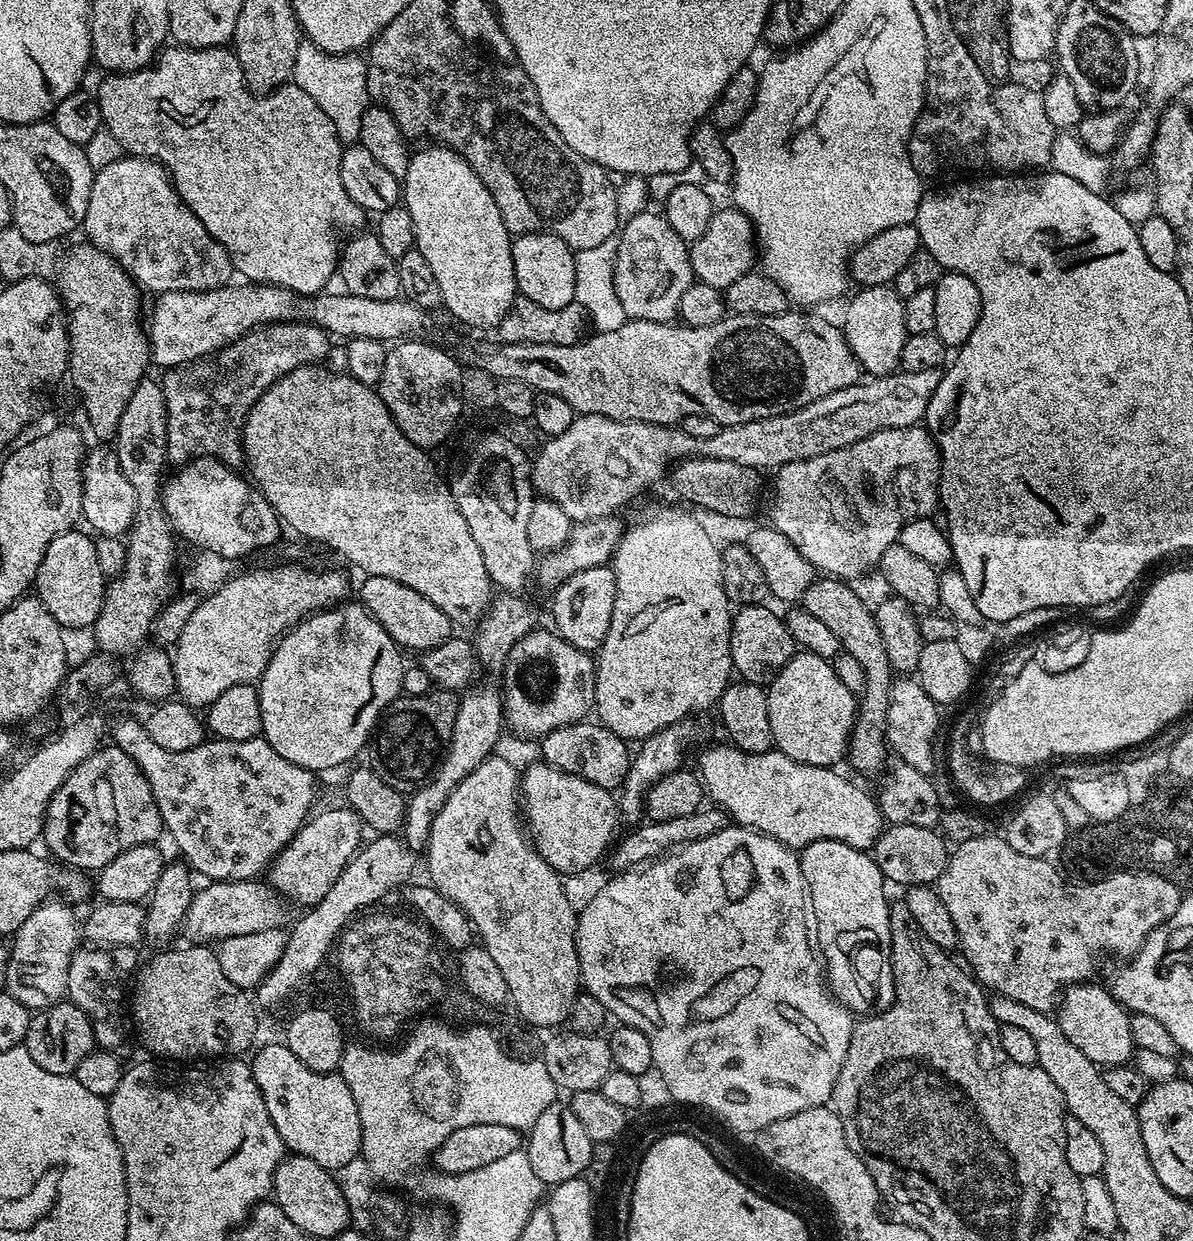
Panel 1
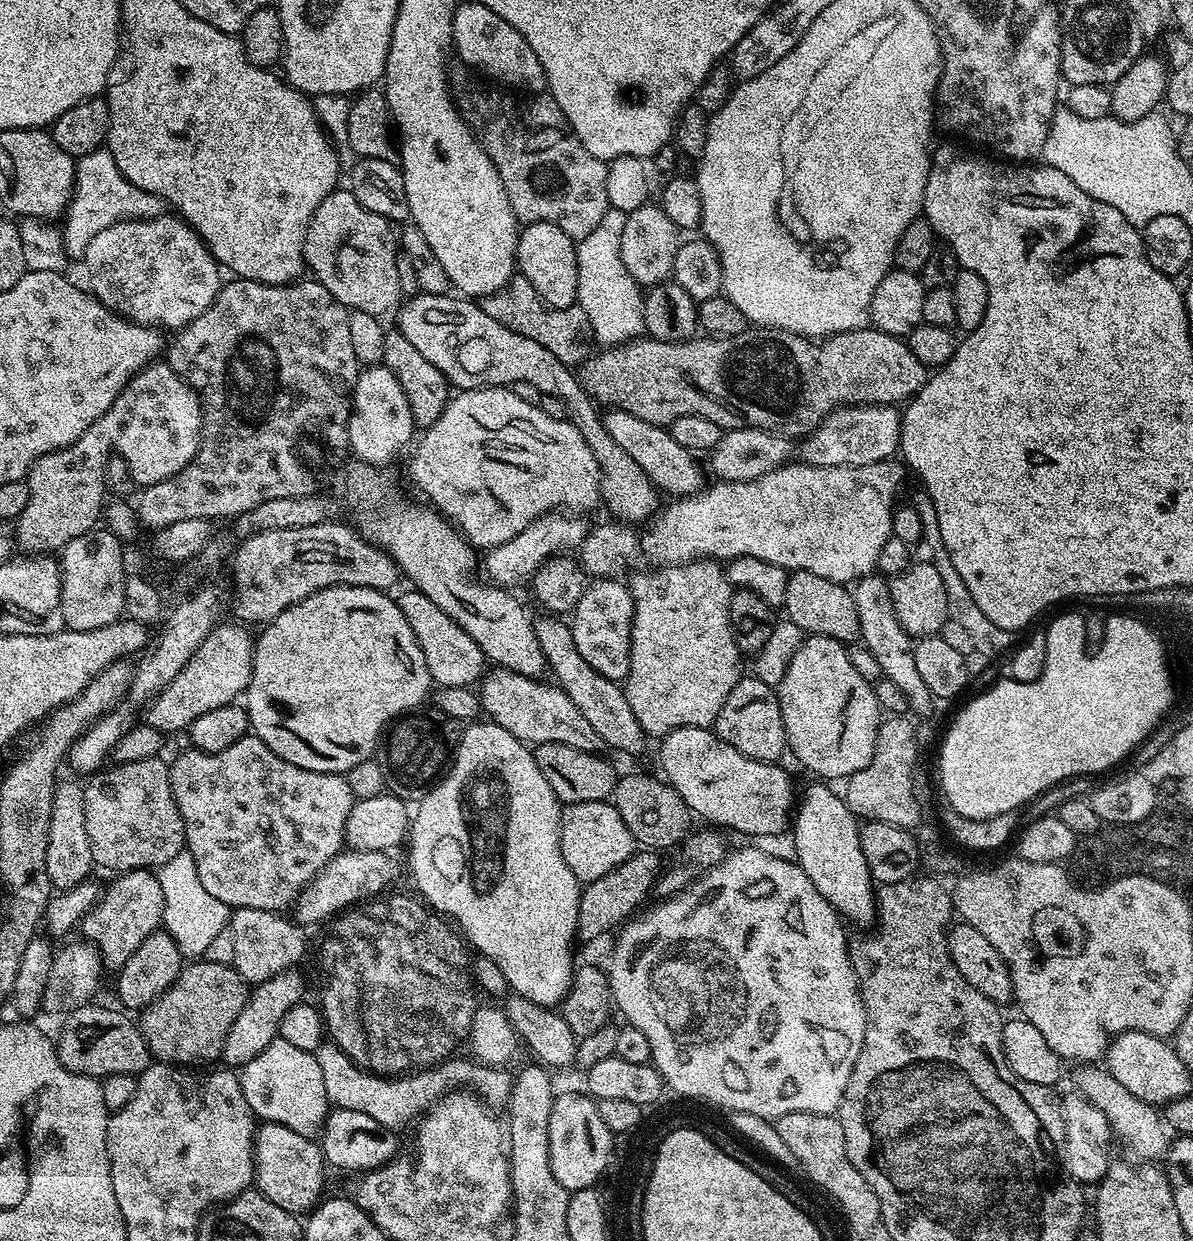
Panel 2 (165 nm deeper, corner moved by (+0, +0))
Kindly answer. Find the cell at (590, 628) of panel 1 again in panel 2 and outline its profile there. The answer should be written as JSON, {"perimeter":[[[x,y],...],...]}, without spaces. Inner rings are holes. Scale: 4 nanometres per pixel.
{"perimeter":[[[596,578],[585,587],[584,593],[578,598],[576,609],[570,614],[570,627],[574,634],[574,646],[602,678],[610,678],[617,682],[623,681],[628,675],[630,666],[630,634],[632,633],[632,619],[634,618],[634,604],[629,585],[620,578]]]}

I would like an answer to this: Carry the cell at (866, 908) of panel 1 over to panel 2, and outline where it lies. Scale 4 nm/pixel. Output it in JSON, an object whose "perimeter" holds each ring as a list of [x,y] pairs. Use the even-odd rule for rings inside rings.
{"perimeter":[[[812,782],[808,789],[799,797],[794,808],[794,823],[791,825],[792,844],[796,847],[795,863],[814,882],[818,894],[830,902],[837,913],[849,925],[857,924],[864,928],[867,924],[875,925],[876,892],[866,858],[860,849],[860,828],[858,818],[852,813],[851,807],[844,803],[839,791],[831,792],[824,782]]]}

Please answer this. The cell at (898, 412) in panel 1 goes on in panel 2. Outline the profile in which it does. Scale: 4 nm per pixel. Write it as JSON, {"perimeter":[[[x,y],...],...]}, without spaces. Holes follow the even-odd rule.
{"perimeter":[[[862,404],[838,408],[809,433],[803,459],[820,468],[856,467],[891,459],[899,449],[901,411],[895,405]]]}

